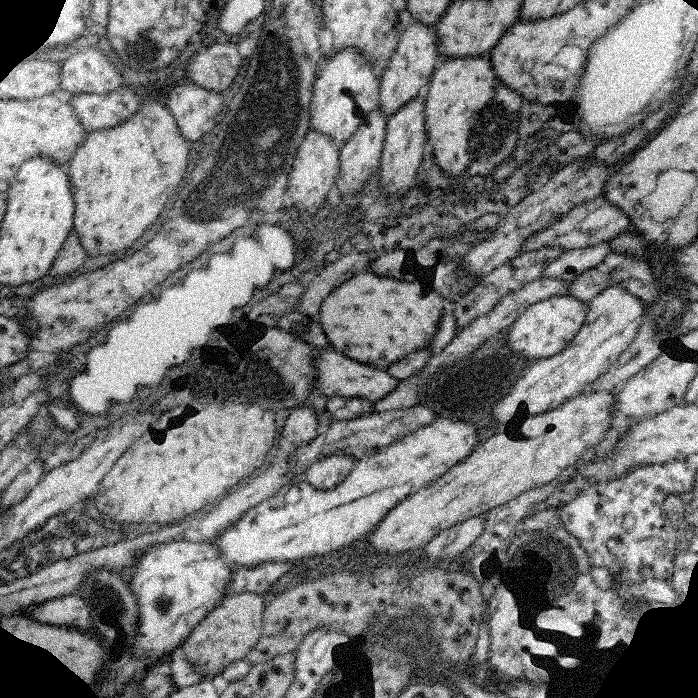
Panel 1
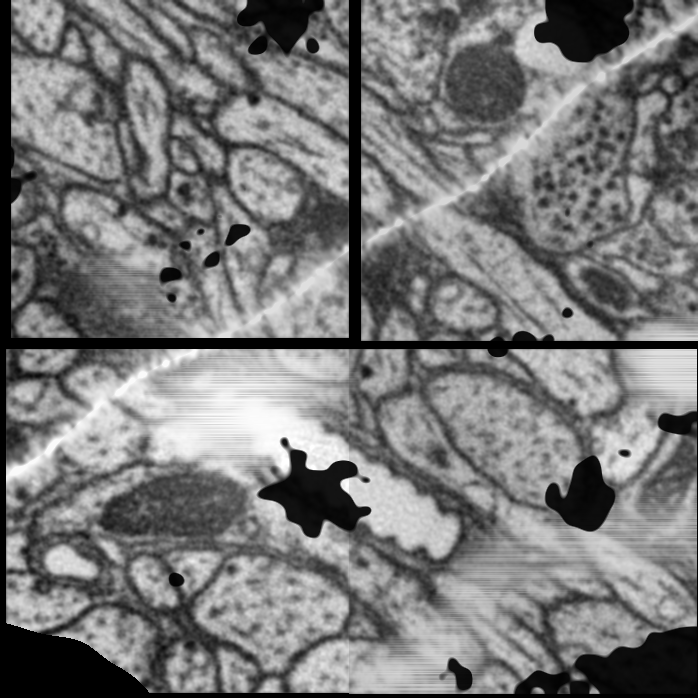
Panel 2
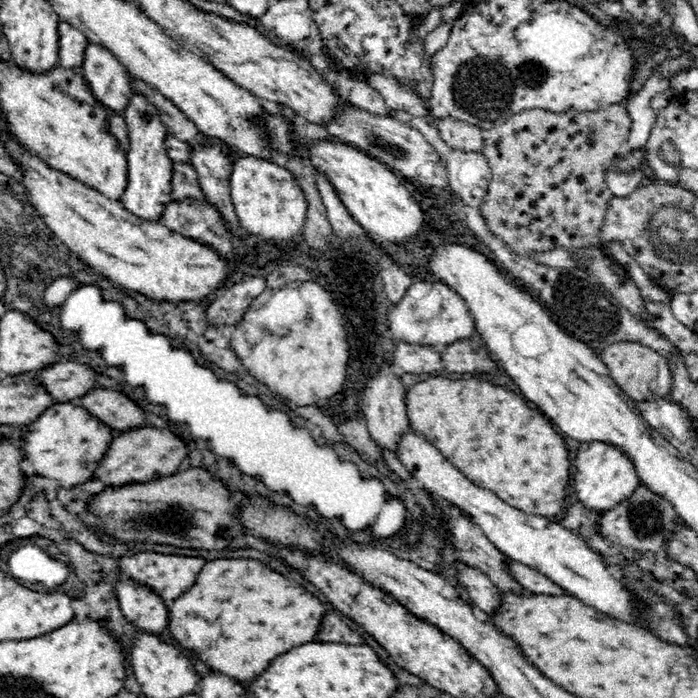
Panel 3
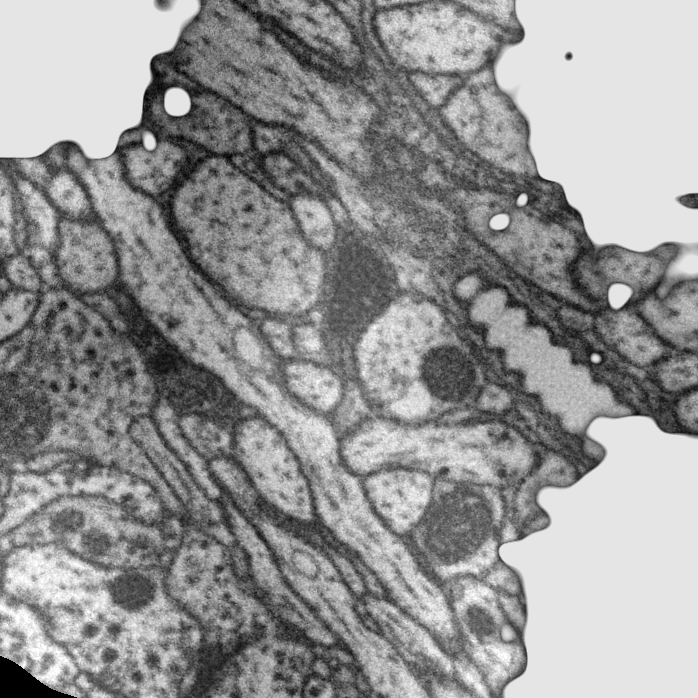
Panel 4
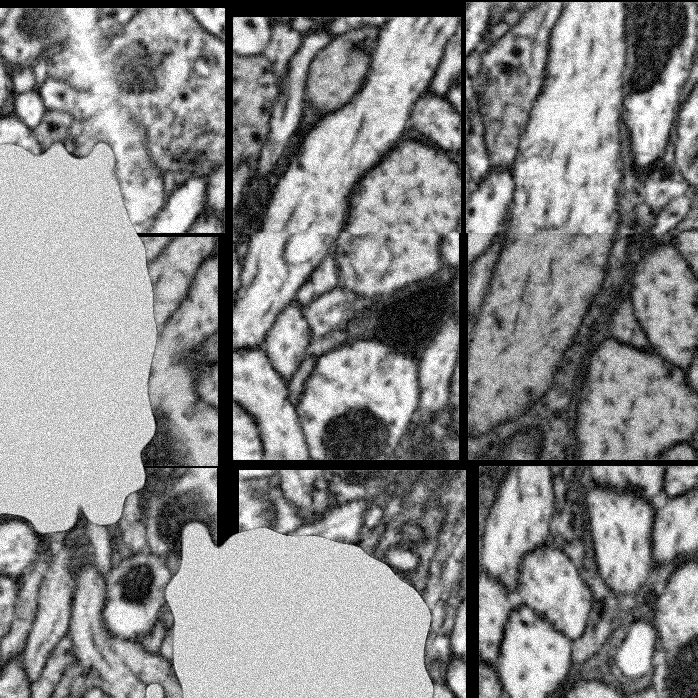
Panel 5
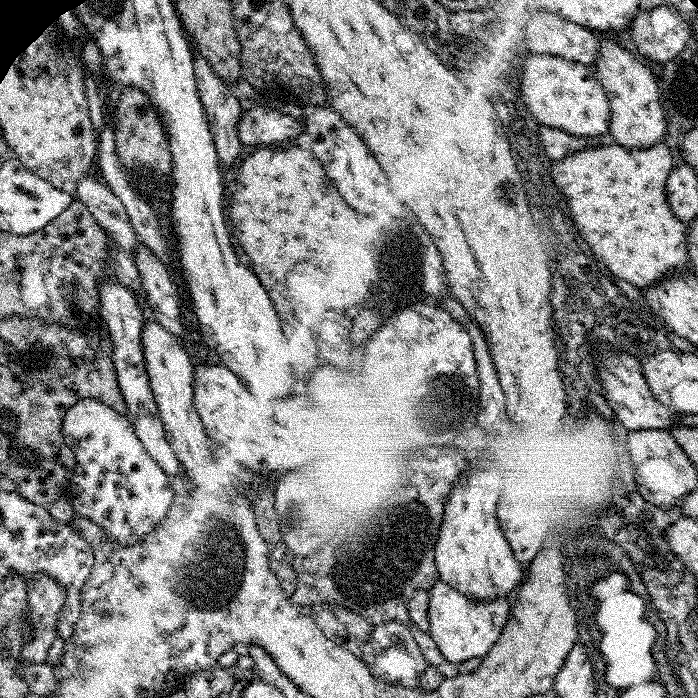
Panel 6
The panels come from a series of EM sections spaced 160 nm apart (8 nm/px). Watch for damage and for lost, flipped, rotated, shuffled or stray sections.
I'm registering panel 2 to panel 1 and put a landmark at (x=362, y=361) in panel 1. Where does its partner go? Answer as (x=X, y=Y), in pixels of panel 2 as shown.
(x=375, y=318)

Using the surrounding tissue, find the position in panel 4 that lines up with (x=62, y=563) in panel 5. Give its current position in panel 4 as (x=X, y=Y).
(x=426, y=682)

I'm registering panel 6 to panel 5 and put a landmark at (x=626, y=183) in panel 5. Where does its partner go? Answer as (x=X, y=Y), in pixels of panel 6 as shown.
(x=424, y=46)

